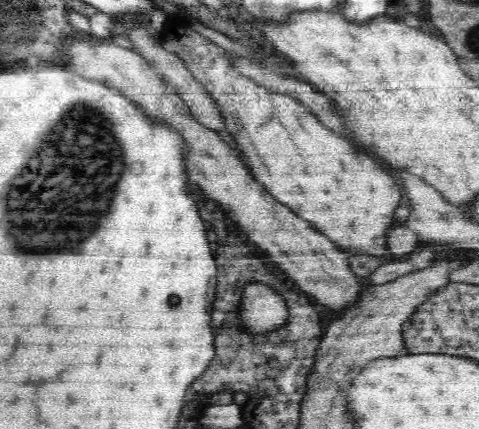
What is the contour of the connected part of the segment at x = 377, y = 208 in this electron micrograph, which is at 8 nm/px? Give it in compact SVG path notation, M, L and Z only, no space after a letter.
M179 18L174 24L164 28L160 41L166 51L176 54L184 62L194 79L216 100L219 111L224 117L226 131L233 136L243 152L243 154L238 153L238 157L249 168L259 187L264 186L272 197L276 197L277 201L280 199L280 203L288 205L298 217L309 221L315 230L329 237L337 248L344 250L348 255L382 257L387 254L387 233L397 224L394 210L399 205L406 204L406 199L397 178L385 166L380 166L367 154L359 153L356 146L352 147L353 144L348 139L340 139L340 135L332 133L332 130L328 131L308 111L308 107L300 103L300 100L296 101L288 95L274 93L258 85L258 82L252 80L250 76L244 76L238 68L232 66L230 56L224 47L215 45Z

